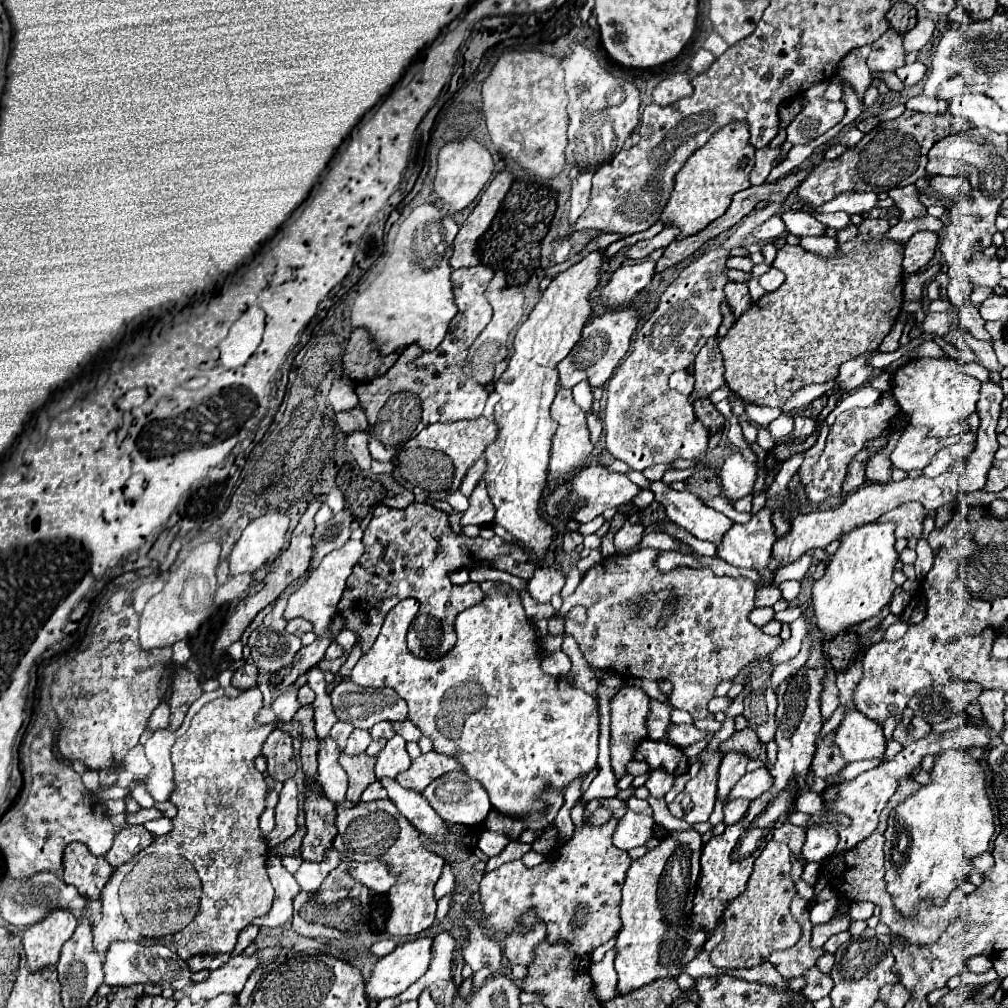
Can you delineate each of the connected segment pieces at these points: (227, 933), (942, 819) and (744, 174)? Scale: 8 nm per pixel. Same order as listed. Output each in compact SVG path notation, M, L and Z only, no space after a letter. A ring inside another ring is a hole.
M257 687L243 691L235 699L213 699L193 717L189 731L175 741L171 761L177 789L171 803L175 803L179 811L173 817L173 831L155 837L152 845L113 871L109 885L105 885L101 893L103 919L93 929L93 947L99 955L105 955L113 941L143 939L131 931L123 919L117 891L123 877L147 853L173 853L185 857L193 863L203 883L201 907L193 923L173 935L161 937L181 959L191 959L199 953L231 953L241 929L251 925L253 919L269 913L273 901L273 887L267 875L269 845L259 829L259 817L265 811L267 785L263 773L255 769L253 759L261 753L261 747L275 725L257 723L261 707L263 697Z
M955 749L937 755L929 785L923 785L917 793L913 793L913 797L905 799L889 815L889 825L885 831L885 881L887 893L891 895L897 913L903 917L917 915L917 903L923 899L941 907L947 897L963 881L969 879L969 873L973 869L971 859L989 849L993 831L993 811L985 793L985 773L979 761L969 757L965 751Z
M733 123L719 129L701 149L697 149L689 159L687 165L675 177L675 189L669 197L667 207L661 213L661 221L665 227L677 227L681 233L677 239L687 239L699 231L703 231L711 221L721 217L729 205L731 197L747 187L749 173L755 165L755 147L749 143L747 125Z

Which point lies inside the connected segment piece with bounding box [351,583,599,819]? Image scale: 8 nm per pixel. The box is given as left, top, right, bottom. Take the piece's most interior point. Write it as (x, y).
(516, 729)

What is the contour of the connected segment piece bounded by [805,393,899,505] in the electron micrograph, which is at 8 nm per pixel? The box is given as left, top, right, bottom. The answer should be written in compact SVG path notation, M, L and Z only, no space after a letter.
M883 393L873 407L851 409L851 411L841 413L837 417L835 425L831 427L829 435L827 435L827 443L825 443L825 449L823 449L819 461L813 465L813 481L809 485L805 485L807 499L817 505L817 503L827 501L831 495L839 495L841 493L843 479L847 475L847 467L853 461L853 457L859 451L863 451L869 441L879 439L879 437L885 437L889 433L891 419L897 413L899 413L899 403L897 403L897 399L891 393Z

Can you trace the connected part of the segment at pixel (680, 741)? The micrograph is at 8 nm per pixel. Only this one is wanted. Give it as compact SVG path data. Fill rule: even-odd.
M671 725L669 727L669 741L677 747L689 747L701 739L713 739L715 733L709 731L699 731L695 725Z

